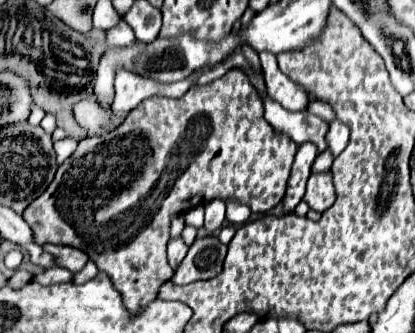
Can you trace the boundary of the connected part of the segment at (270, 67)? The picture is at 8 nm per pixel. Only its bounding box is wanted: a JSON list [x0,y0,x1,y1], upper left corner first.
[259,52,309,112]

